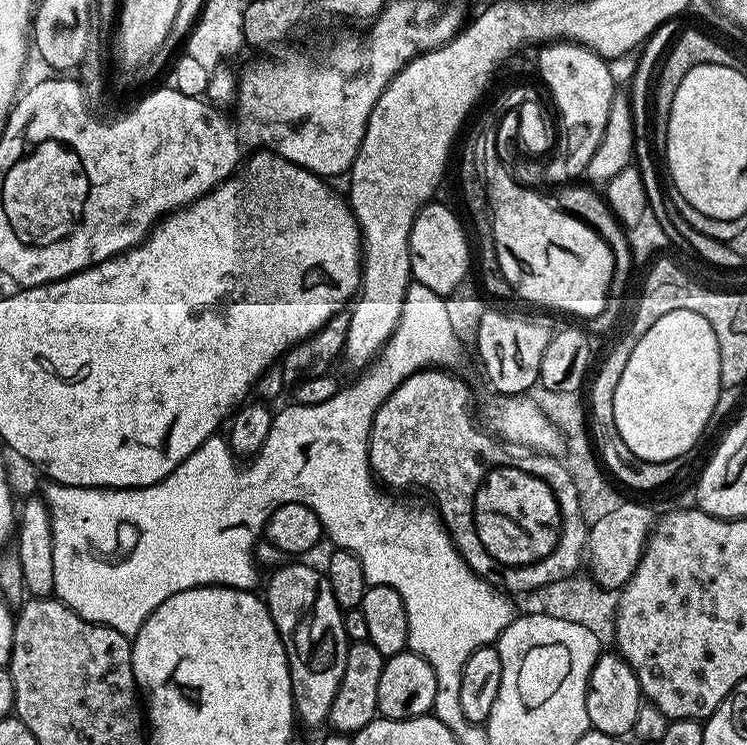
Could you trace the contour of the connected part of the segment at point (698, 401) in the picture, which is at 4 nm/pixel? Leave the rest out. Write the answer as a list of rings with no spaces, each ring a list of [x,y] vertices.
[[[676,312],[676,316],[664,316],[664,320],[660,320],[660,324],[656,324],[656,328],[652,328],[652,332],[648,332],[648,336],[641,340],[640,346],[636,348],[636,352],[629,360],[628,371],[624,373],[624,378],[618,385],[618,390],[614,393],[614,422],[616,430],[622,442],[626,442],[626,446],[630,446],[630,450],[640,460],[649,460],[650,462],[666,462],[673,460],[679,456],[687,457],[688,451],[695,446],[700,440],[700,435],[707,433],[707,423],[710,422],[711,415],[714,414],[714,408],[718,403],[718,396],[721,390],[718,382],[718,358],[716,356],[716,340],[714,339],[714,330],[710,330],[710,325],[706,320],[700,320],[700,316],[692,316],[692,312]]]

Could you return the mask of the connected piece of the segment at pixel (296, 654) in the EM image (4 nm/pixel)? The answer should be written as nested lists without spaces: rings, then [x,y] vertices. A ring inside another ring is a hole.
[[[289,562],[268,576],[266,603],[286,650],[295,719],[316,728],[328,724],[330,706],[334,706],[334,694],[338,694],[346,670],[350,641],[344,629],[344,612],[330,590],[327,575],[300,563],[304,562]]]

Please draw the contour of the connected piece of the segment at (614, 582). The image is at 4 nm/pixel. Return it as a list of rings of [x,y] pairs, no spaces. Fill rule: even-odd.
[[[621,502],[618,510],[605,514],[600,521],[594,522],[588,529],[588,546],[586,549],[586,568],[598,587],[620,590],[629,578],[635,574],[648,538],[654,527],[654,516],[644,504]]]

